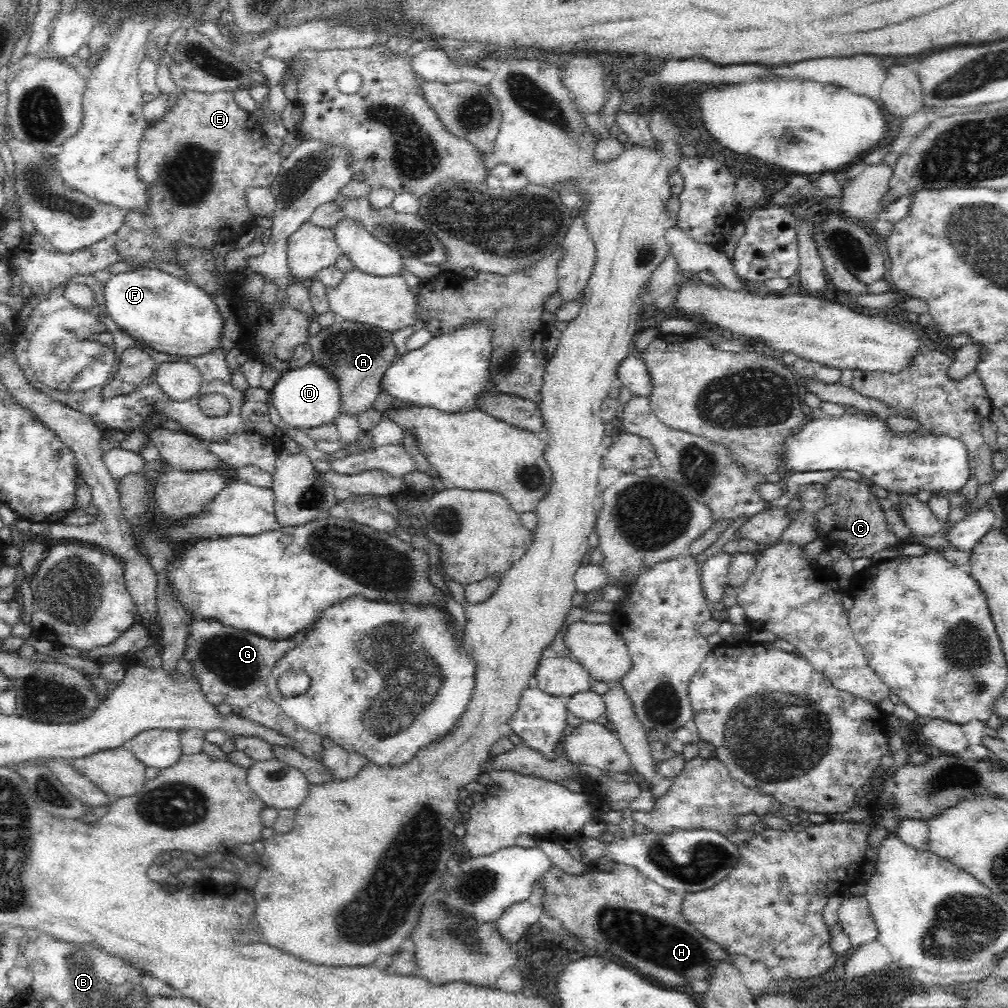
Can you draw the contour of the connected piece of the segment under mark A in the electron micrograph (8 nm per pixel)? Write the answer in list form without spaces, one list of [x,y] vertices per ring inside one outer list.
[[[336,320],[315,335],[307,338],[313,354],[313,361],[329,370],[339,382],[341,392],[341,413],[360,413],[372,409],[376,396],[382,392],[384,373],[397,359],[396,347],[387,331],[377,330],[369,325]]]

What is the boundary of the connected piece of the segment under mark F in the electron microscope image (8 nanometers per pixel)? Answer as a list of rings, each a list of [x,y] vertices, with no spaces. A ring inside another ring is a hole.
[[[147,266],[113,273],[103,285],[104,304],[113,322],[139,344],[156,352],[200,356],[221,344],[223,318],[200,287],[161,269]]]

